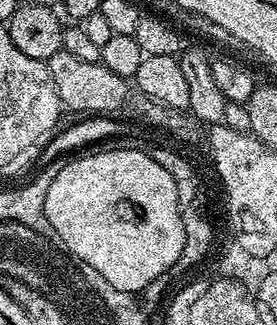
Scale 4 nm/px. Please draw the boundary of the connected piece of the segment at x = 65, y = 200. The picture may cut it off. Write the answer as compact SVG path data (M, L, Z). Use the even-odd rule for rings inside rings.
M113 146L108 148L105 156L92 156L92 160L84 160L80 157L80 164L72 164L72 168L64 168L60 176L56 176L56 184L52 184L52 192L48 192L48 216L52 216L52 224L60 228L60 236L84 256L84 260L89 260L93 273L96 276L106 278L110 286L115 288L140 288L140 284L154 282L163 272L168 272L171 266L177 262L178 256L182 254L184 244L182 199L180 188L177 187L175 178L171 172L163 169L162 166L151 158L151 154L144 148L140 149L116 149Z

